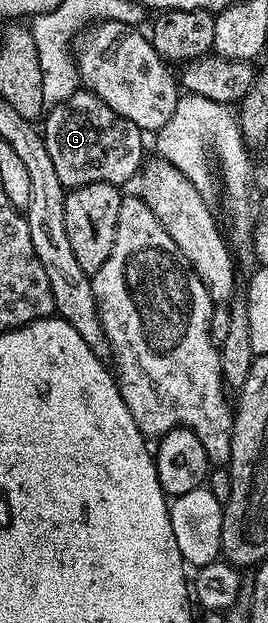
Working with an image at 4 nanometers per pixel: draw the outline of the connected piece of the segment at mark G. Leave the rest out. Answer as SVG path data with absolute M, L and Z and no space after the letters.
M84 87L77 89L70 99L55 102L47 110L42 132L46 151L65 190L77 189L86 183L127 186L127 181L141 172L146 161L145 134L140 128L130 123L130 119L118 115L118 111L106 107L98 95L89 93Z

